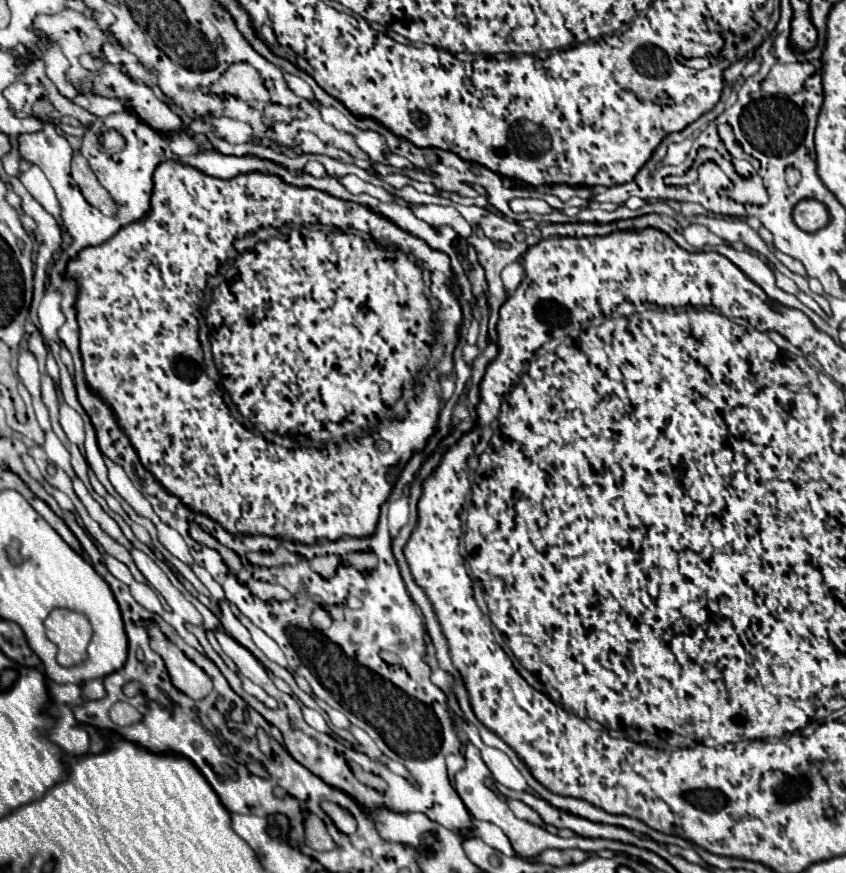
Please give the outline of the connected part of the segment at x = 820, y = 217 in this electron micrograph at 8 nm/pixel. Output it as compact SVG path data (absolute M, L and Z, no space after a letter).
M801 200L793 208L793 222L805 232L817 232L829 222L827 208L817 200Z

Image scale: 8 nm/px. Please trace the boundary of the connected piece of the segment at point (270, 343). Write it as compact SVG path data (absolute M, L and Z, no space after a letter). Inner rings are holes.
M169 160L169 162L163 162L163 164L159 164L159 168L157 168L157 170L155 170L155 176L153 176L153 180L155 180L155 188L153 188L153 198L151 198L151 212L149 212L149 214L147 214L147 218L145 218L145 220L143 220L143 222L133 222L133 224L129 224L129 226L123 226L123 228L121 228L121 230L119 230L119 232L117 232L117 234L115 234L115 236L113 236L113 238L109 238L109 240L107 240L107 242L103 242L103 244L101 244L101 246L91 246L91 248L85 248L85 250L81 250L81 252L79 252L79 254L77 254L77 258L73 258L73 260L71 260L71 262L69 262L69 264L67 264L67 276L71 276L71 278L75 278L75 280L77 280L77 282L79 282L79 298L77 298L77 304L75 304L75 308L77 308L77 320L79 320L79 332L81 332L81 356L83 356L83 368L85 368L85 376L87 376L87 382L89 382L89 384L91 384L91 388L95 388L95 392L99 392L99 396L103 396L103 400L107 400L107 404L111 404L111 408L115 408L115 414L117 414L117 416L119 416L119 424L123 424L123 432L127 432L127 436L131 436L131 444L135 444L135 450L137 450L137 452L139 452L139 458L141 458L141 460L143 460L143 466L145 466L145 468L147 468L147 470L149 470L149 472L151 472L151 474L153 474L153 476L155 476L155 478L157 478L157 480L159 480L159 482L161 482L161 484L163 484L163 486L165 486L165 488L167 488L167 492L171 492L171 494L175 494L175 496L179 496L179 498L181 498L181 500L183 500L183 502L185 502L185 504L187 504L187 506L189 506L189 508L191 508L191 510L195 510L195 512L203 512L203 514L207 514L207 516L209 516L209 518L213 518L213 520L215 520L215 522L219 522L219 524L221 524L221 526L223 526L223 528L225 528L225 530L229 530L229 532L233 532L233 534L267 534L267 536L285 536L285 538L289 538L289 540L293 540L293 542L301 542L301 544L315 544L315 542L317 542L317 540L321 540L321 538L325 538L325 540L337 540L337 538L341 538L341 536L369 536L369 534L371 534L371 532L373 532L373 530L375 530L375 520L377 520L377 518L379 518L379 506L381 506L381 504L383 504L383 502L385 502L385 500L387 500L387 498L389 498L389 494L391 494L391 488L393 488L393 484L395 484L395 480L397 480L397 476L399 476L399 472L401 472L401 470L403 470L403 466L405 466L405 464L407 464L407 460L409 460L409 458L411 458L411 456L413 456L413 452L419 452L419 450L423 450L423 448L425 448L425 442L427 442L427 436L429 436L429 434L431 434L431 432L433 432L433 430L435 430L435 426L437 426L437 418L439 418L439 404L441 404L441 393L440 393L440 392L439 392L439 374L441 374L441 370L442 370L442 374L444 374L444 373L446 373L446 374L451 374L451 376L453 376L453 378L454 378L454 375L453 375L453 358L452 358L452 354L453 354L453 351L454 351L454 349L455 349L455 344L457 344L457 328L459 328L459 322L461 322L461 308L459 308L459 304L458 304L458 300L457 300L457 296L458 296L458 292L457 292L457 289L456 289L456 288L455 288L455 285L454 285L454 284L453 284L453 283L454 283L454 282L453 282L453 274L452 274L452 272L451 272L451 268L449 268L449 260L447 260L447 256L443 256L443 254L441 254L441 252L435 252L435 250L431 250L431 248L427 248L427 244L423 244L423 240L419 240L419 238L415 238L415 236L411 236L411 234L409 234L409 232L403 232L403 230L401 230L401 228L395 228L395 224L387 224L387 220L383 220L383 216L375 216L375 212L367 212L367 208L363 208L363 206L361 206L361 204L355 204L355 202L347 202L347 200L335 200L335 196L327 196L327 194L325 194L325 192L319 192L319 190L313 190L313 188L289 188L289 186L287 186L287 184L283 184L283 180L279 180L279 178L277 178L277 176L267 176L267 174L261 174L261 172L253 172L253 174L241 174L241 176L237 176L237 178L231 178L231 180L221 180L221 178L213 178L213 176L207 176L207 174L203 174L203 172L199 172L199 170L195 170L195 168L191 168L191 166L185 166L185 164L179 164L179 162L171 162L171 160ZM269 226L273 226L273 228L283 228L283 226L291 226L291 234L289 234L289 238L283 238L283 240L281 240L281 238L271 238L271 240L269 240L269 242L259 242L259 244L257 244L257 246L255 246L255 248L253 248L253 250L251 250L251 252L247 252L247 254L239 254L239 256L237 256L237 250L235 250L235 246L233 246L233 242L235 242L235 240L239 240L239 238L247 238L247 236L251 236L251 234L253 234L253 232L257 232L257 230L263 230L263 228L269 228ZM371 240L374 240L374 241L375 241L375 242L376 242L376 243L378 243L378 244L382 244L382 245L384 245L384 246L395 246L395 254L391 254L391 252L381 252L381 250L379 250L379 248L377 248L377 246L375 246L375 242L371 242ZM231 258L237 258L237 260L235 260L235 268L231 268L231 270L229 270L229 272L227 272L227 278L225 278L225 275L224 275L224 274L225 274L225 272L222 272L222 273L219 273L219 274L218 274L218 275L216 275L216 276L215 276L215 274L217 274L217 272L219 272L219 268L221 268L221 266L223 266L223 264L225 264L225 262L227 262L227 260L231 260ZM421 268L425 268L425 269L429 269L429 270L430 270L430 271L431 271L431 279L430 279L430 271L429 271L429 270L424 270L424 272L423 272L423 281L424 281L424 284L425 284L425 289L424 289L424 294L425 294L425 296L426 296L426 297L430 297L430 291L431 291L431 296L432 296L432 297L433 297L433 298L436 298L436 299L437 299L437 300L438 300L438 301L439 301L439 302L440 302L440 303L439 303L439 305L438 305L438 306L437 306L437 308L438 308L438 309L437 309L437 315L435 315L435 321L434 321L434 328L435 328L435 329L434 329L434 331L435 331L435 333L436 333L436 334L437 334L437 333L438 333L438 336L439 336L439 339L440 339L440 343L441 343L441 346L443 346L443 348L445 348L445 354L444 354L444 356L443 356L443 357L442 357L442 358L441 358L441 359L439 359L439 361L438 361L438 363L437 363L437 365L436 365L436 366L434 366L434 367L432 367L432 368L431 368L431 369L429 369L429 370L427 370L427 364L429 364L429 358L431 358L431 356L429 356L429 350L427 350L427 340L433 340L433 336L435 336L435 334L433 334L433 332L431 332L431 330L433 330L433 320L431 320L431 306L429 306L429 300L427 300L427 298L425 298L425 296L423 296L423 284L421 284ZM224 278L225 278L225 282L223 282L223 284L221 284L221 286L219 286L219 288L217 288L217 290L213 290L213 302L211 302L211 304L209 304L209 308L207 308L207 321L206 321L206 319L204 319L204 318L203 318L203 320L202 320L202 322L201 322L201 324L200 324L200 331L199 331L199 314L201 314L201 304L199 304L199 303L200 303L200 298L201 298L201 297L202 297L202 296L204 296L204 295L205 295L205 293L206 293L206 291L207 291L207 289L208 289L208 288L209 288L209 289L213 289L213 288L215 288L215 287L217 287L217 286L218 286L218 285L219 285L219 284L220 284L220 283L221 283L221 282L222 282L222 281L223 281L223 279L224 279ZM221 374L223 374L223 386L225 386L225 388L227 388L227 392L229 392L229 396L231 396L231 398L233 398L233 400L235 400L235 404L237 404L237 408L239 408L239 412L241 412L241 414L243 414L243 416L247 416L247 418L251 418L251 422L253 422L253 424L255 424L255 426L257 426L257 428L259 428L259 430L257 430L257 428L253 428L253 430L251 430L251 429L252 429L252 423L251 423L251 422L250 422L250 420L249 420L249 419L247 419L247 418L245 418L245 417L243 417L243 416L242 416L242 415L241 415L241 414L240 414L240 413L239 413L239 412L238 412L238 411L237 411L237 409L236 409L236 406L235 406L235 405L234 405L234 404L230 404L230 406L227 406L227 404L225 404L225 400L223 400L223 390L219 390L219 388L217 388L217 384L215 384L215 382L217 382L217 381L219 381L219 380L221 380L221 377L222 377L222 375L221 375ZM419 378L421 378L421 384L419 384L419 386L421 386L421 392L413 392L413 394L411 394L411 396L409 396L409 398L407 398L407 414L403 414L403 418L401 418L401 420L393 420L393 422L391 422L391 424L383 424L383 426L379 426L379 428L371 428L371 432L369 432L369 436L361 436L361 438L357 438L357 440L351 440L351 442L345 442L345 434L349 434L349 432L353 432L353 430L355 430L355 426L367 426L367 424L369 424L369 422L367 422L367 416L377 416L377 414L379 414L379 412L381 412L381 410L383 410L383 408L385 408L385 406L391 406L391 404L393 404L393 402L395 402L395 400L397 400L397 398L401 398L401 396L403 396L403 392L405 392L405 390L399 390L399 388L403 388L403 386L409 386L409 384L413 384L413 386L415 386L415 382L417 382L417 380L419 380ZM317 416L325 416L325 418L327 418L327 422L329 422L329 424L321 424L321 426L319 426L319 420L317 420ZM291 432L297 432L297 434L299 434L299 436L303 436L303 438L307 438L307 436L309 436L309 438L313 438L313 440L319 440L319 442L339 442L339 440L341 440L341 442L339 442L339 444L323 444L323 448L315 448L315 446L311 446L311 444L309 444L309 446L295 446L295 441L294 441L294 440L293 440L293 439L292 439L292 438L291 438L291 437L290 437L290 436L289 436L289 434L291 434ZM379 438L383 438L383 440L387 440L387 442L389 442L389 450L387 450L387 452L379 452L379 450L377 450L377 448L375 448L375 440L379 440Z

